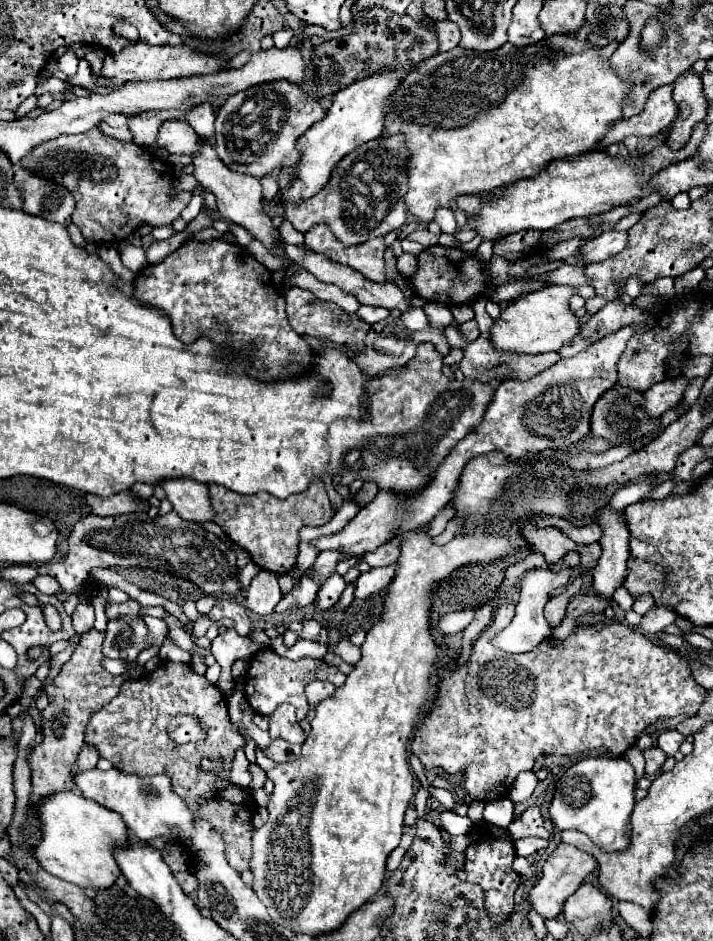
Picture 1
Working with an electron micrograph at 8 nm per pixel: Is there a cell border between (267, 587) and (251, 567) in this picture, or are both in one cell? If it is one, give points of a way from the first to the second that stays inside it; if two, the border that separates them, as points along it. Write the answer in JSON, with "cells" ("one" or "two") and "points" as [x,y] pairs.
{"cells":"two","points":[[244,591],[246,591],[247,588],[249,588],[251,580],[253,580],[253,578],[255,578],[255,576],[259,574],[261,569]]}

